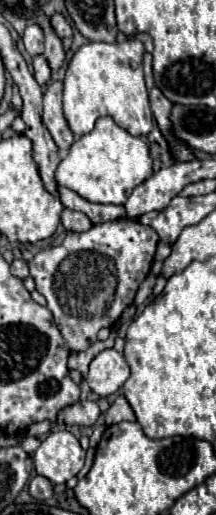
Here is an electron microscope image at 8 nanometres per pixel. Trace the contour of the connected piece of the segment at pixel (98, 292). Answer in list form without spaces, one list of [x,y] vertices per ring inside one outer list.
[[[120,218],[94,224],[86,232],[66,232],[60,246],[38,252],[30,260],[30,276],[46,298],[70,352],[84,352],[96,342],[100,328],[110,328],[134,302],[140,282],[150,272],[158,234],[138,220]]]

